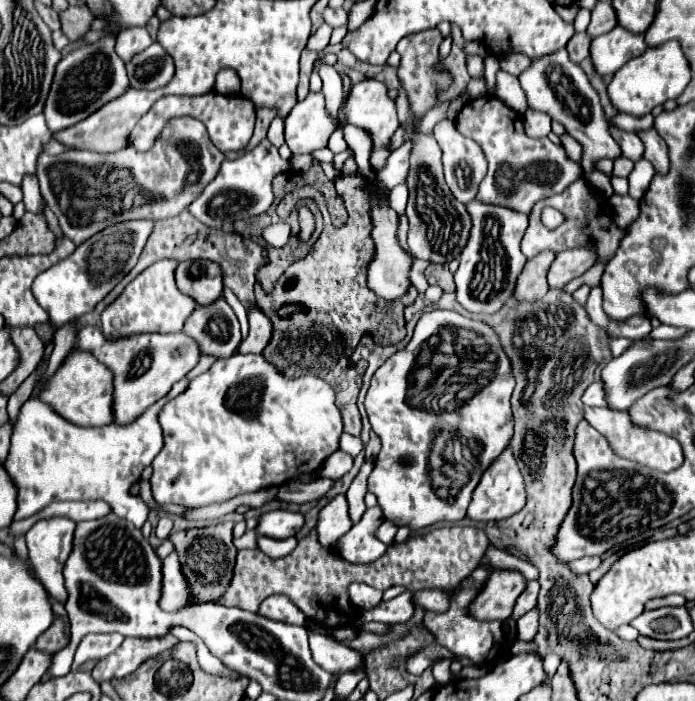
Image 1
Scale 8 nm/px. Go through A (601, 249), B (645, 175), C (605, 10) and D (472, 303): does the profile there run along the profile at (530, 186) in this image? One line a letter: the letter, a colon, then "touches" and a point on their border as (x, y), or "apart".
A: touches (554, 194)
B: apart
C: apart
D: touches (501, 205)

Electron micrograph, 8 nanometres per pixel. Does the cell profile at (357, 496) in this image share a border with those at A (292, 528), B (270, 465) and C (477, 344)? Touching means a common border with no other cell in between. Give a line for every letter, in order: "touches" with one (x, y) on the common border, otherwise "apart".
A: apart
B: apart
C: touches (369, 475)

